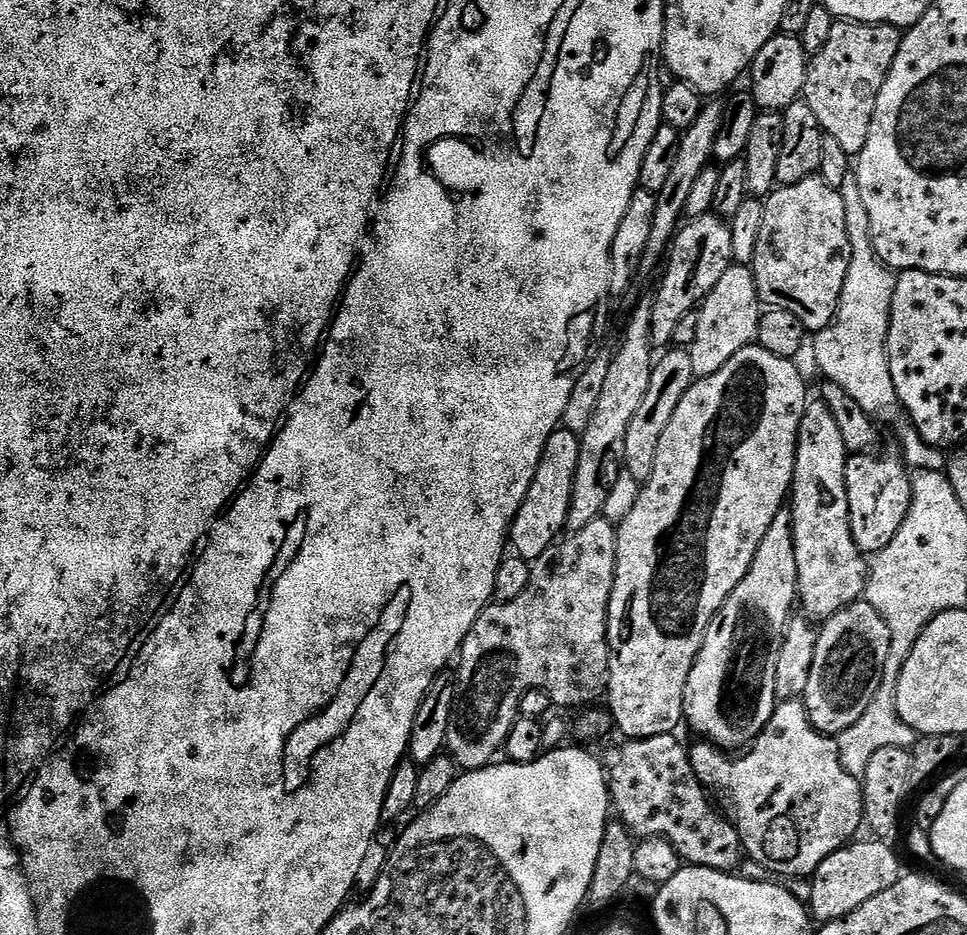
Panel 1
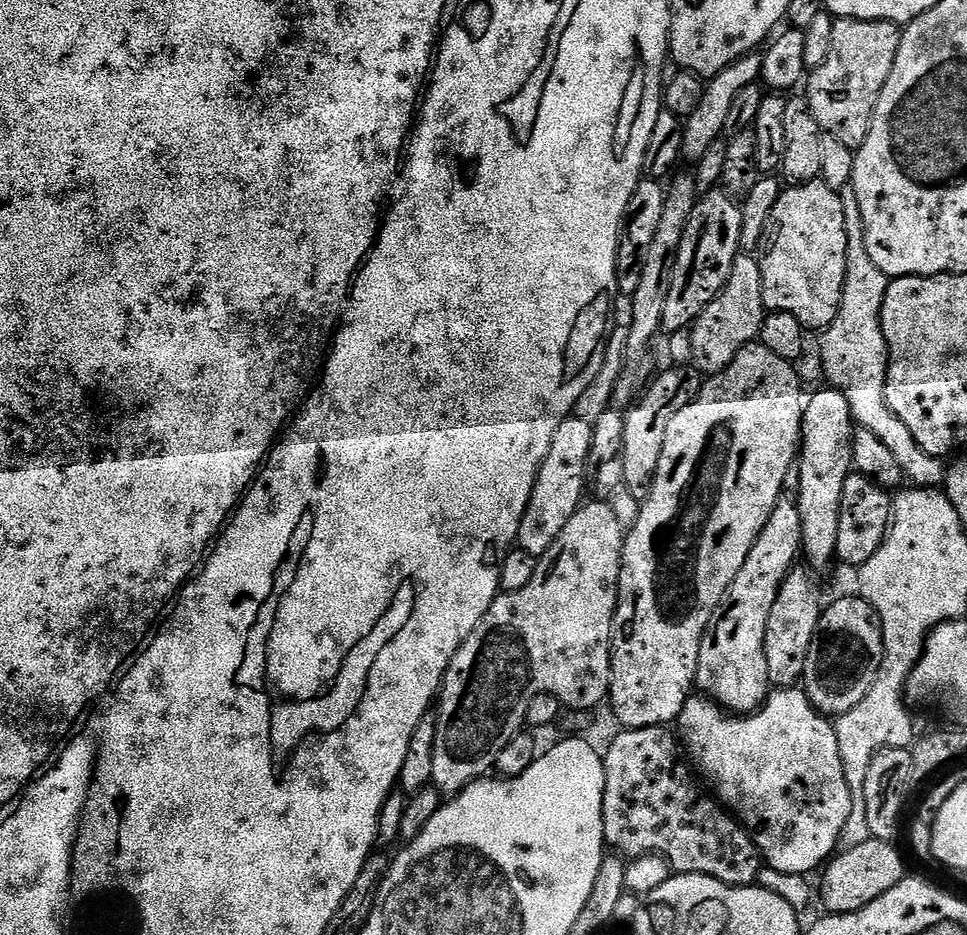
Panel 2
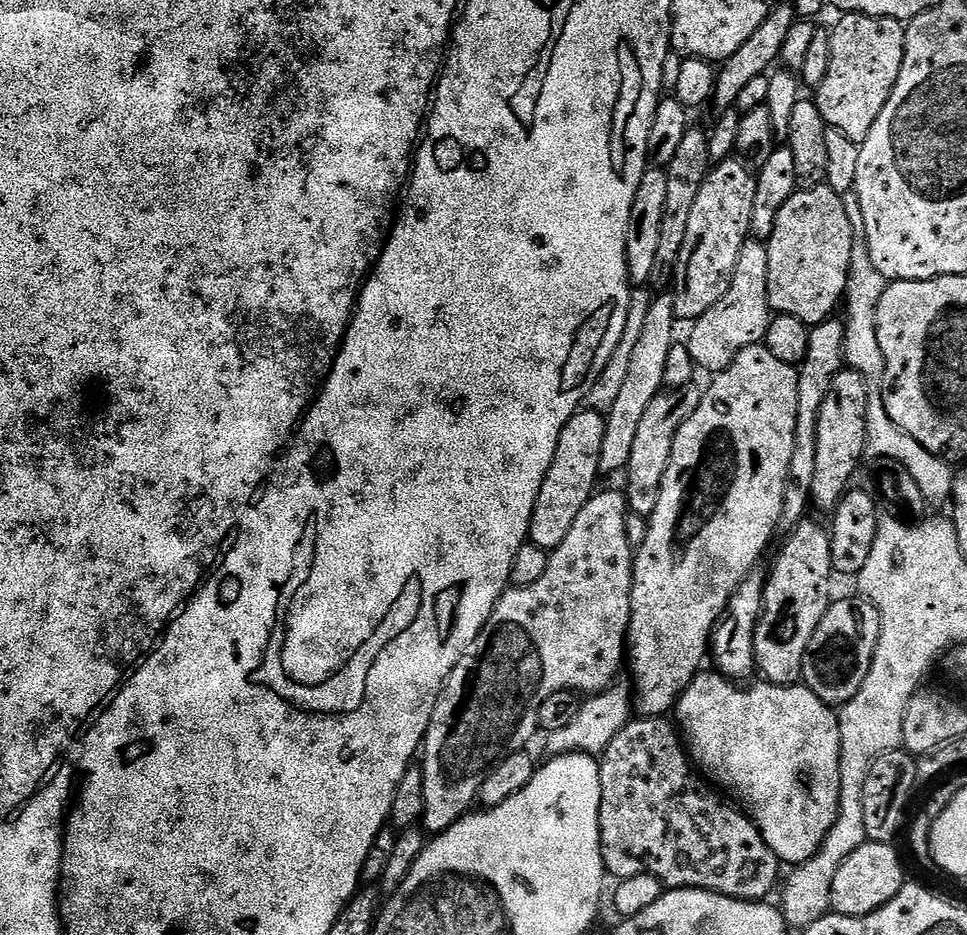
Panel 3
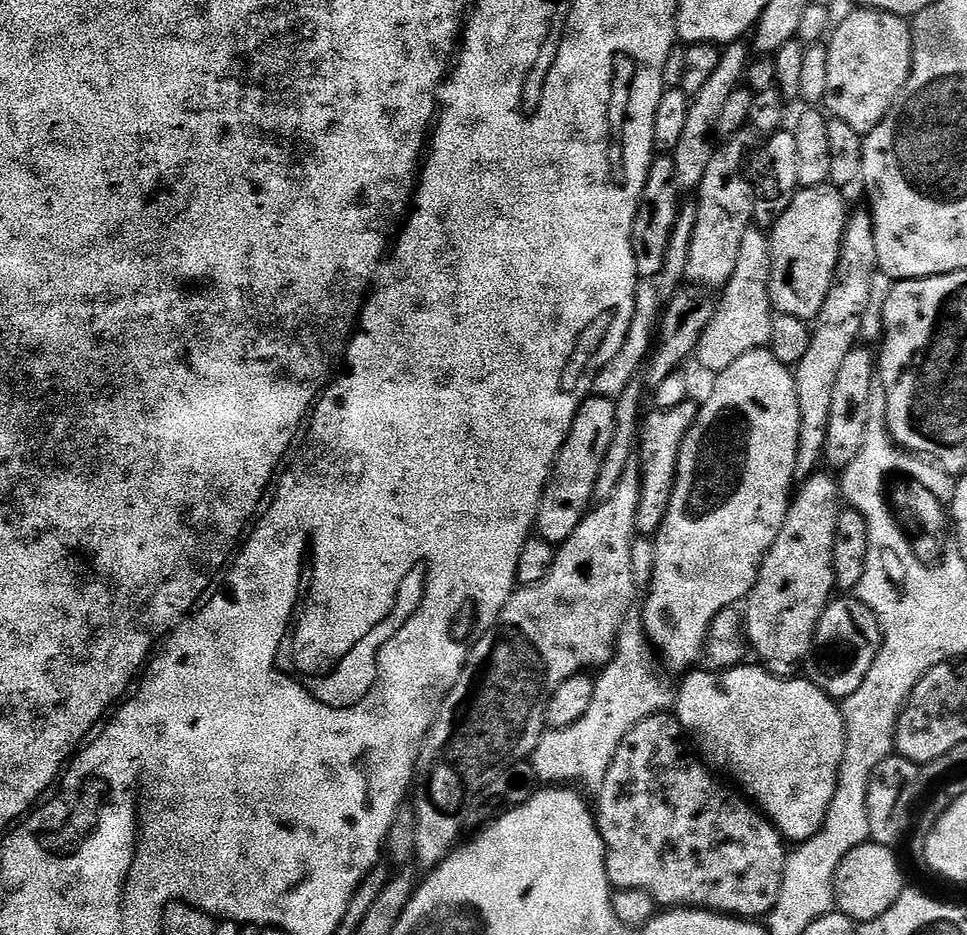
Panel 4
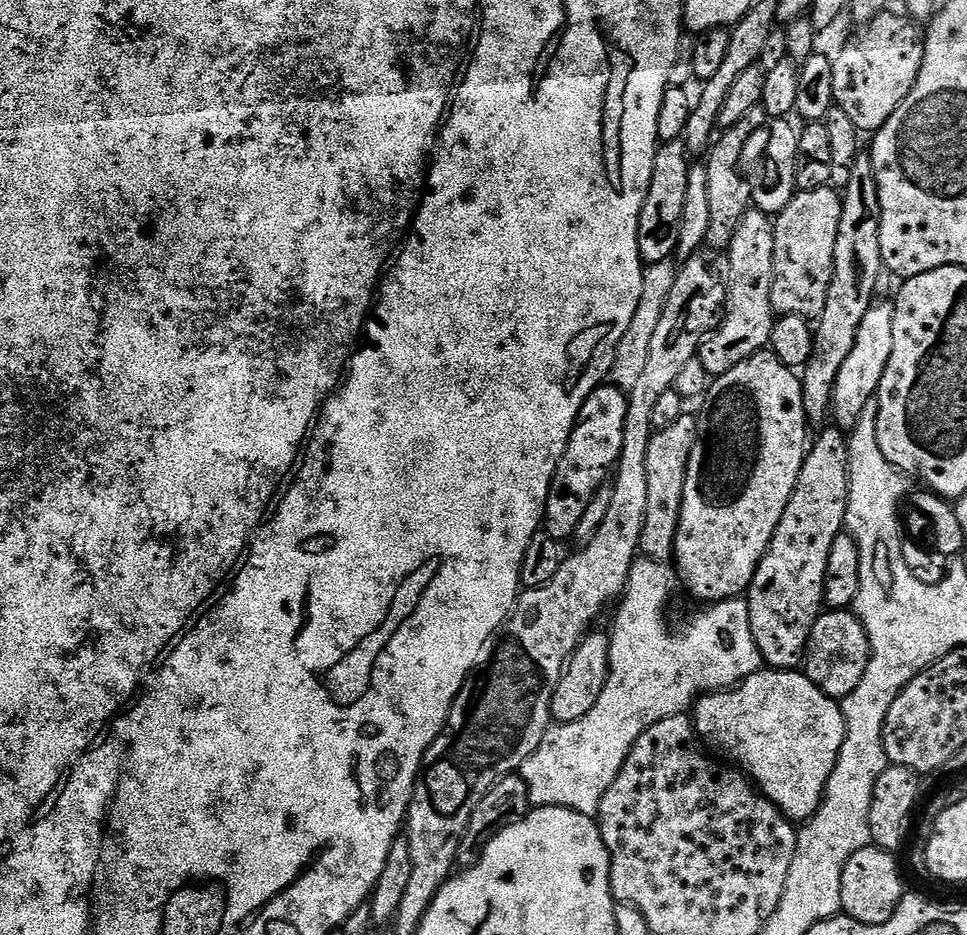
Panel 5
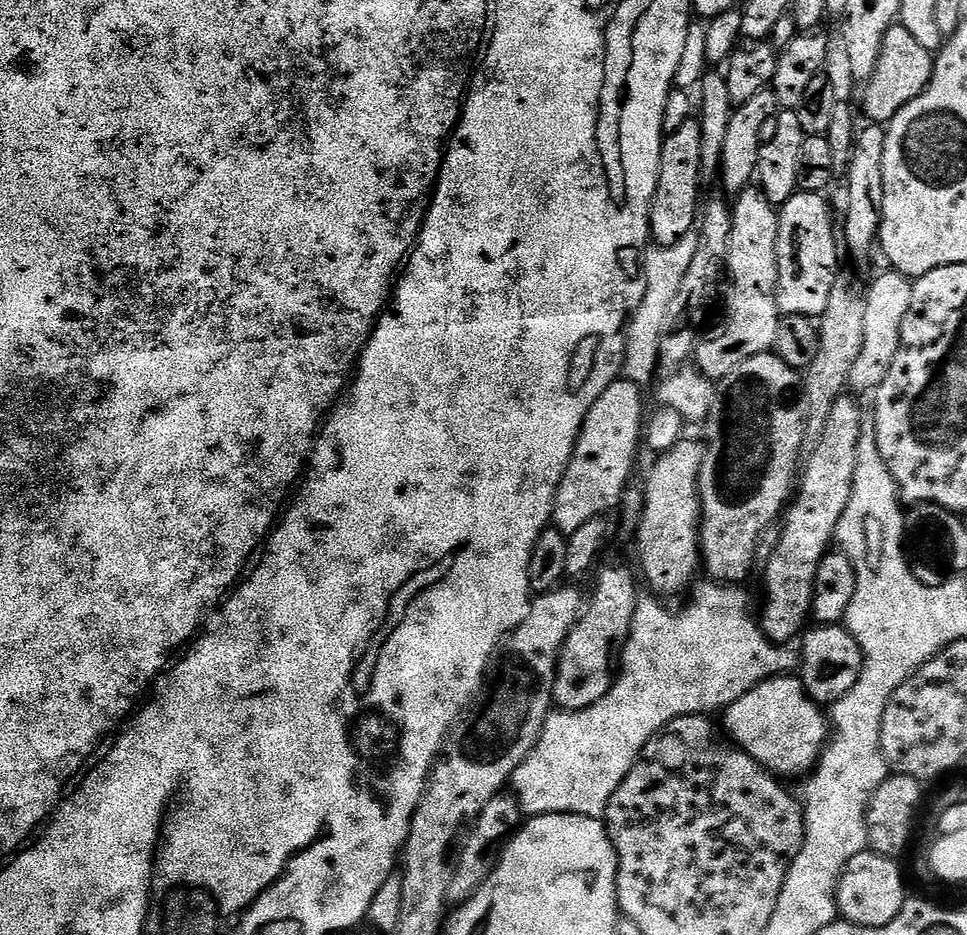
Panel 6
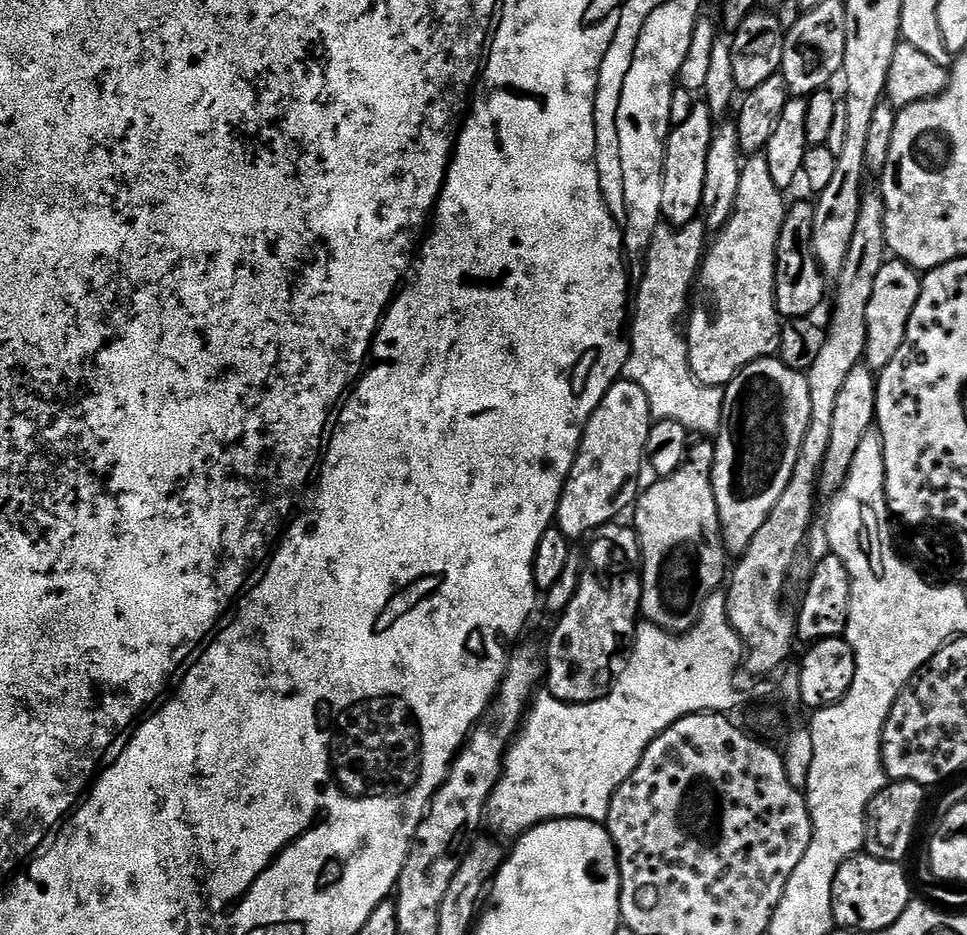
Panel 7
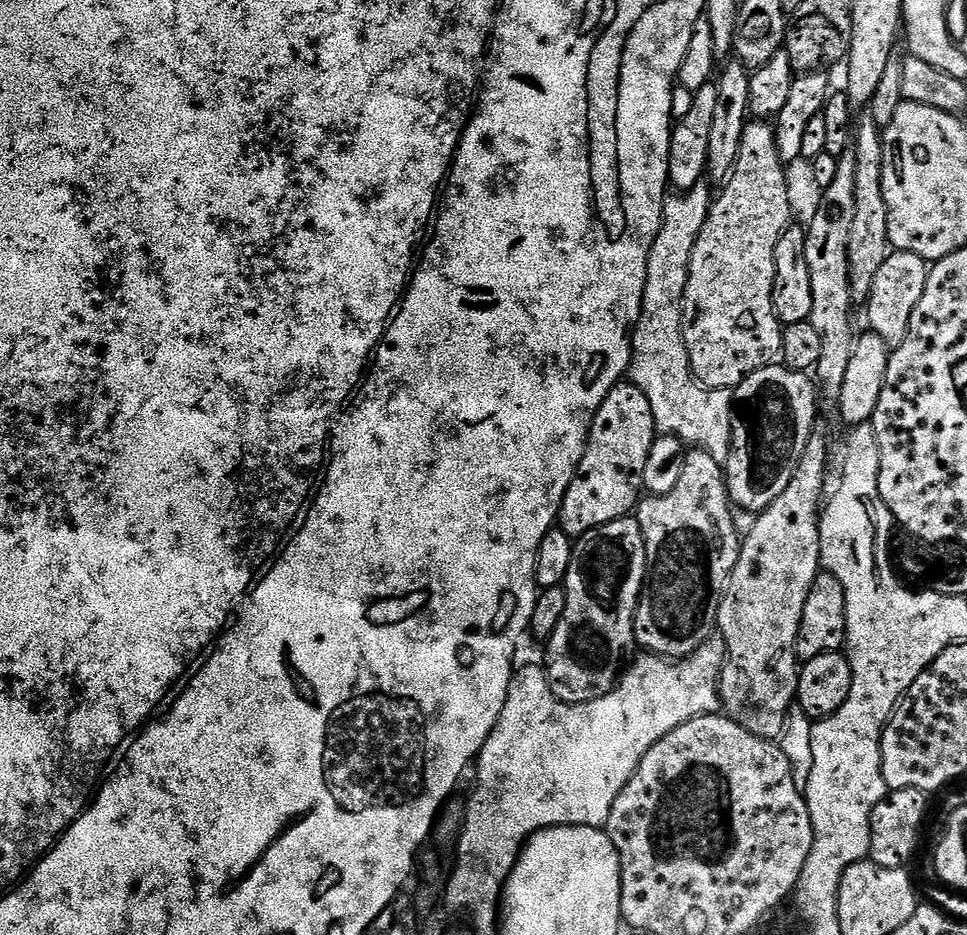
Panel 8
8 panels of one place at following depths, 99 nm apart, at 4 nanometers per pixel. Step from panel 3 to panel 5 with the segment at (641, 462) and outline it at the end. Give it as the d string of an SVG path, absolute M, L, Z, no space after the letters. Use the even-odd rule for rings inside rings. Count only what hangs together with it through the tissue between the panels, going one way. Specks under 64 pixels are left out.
M685 414L678 418L678 422L674 422L674 426L657 430L650 438L650 451L646 454L646 478L649 482L646 522L640 539L640 552L643 555L665 562L673 559L690 456L694 454L701 435L702 428L698 420L696 424L691 414Z

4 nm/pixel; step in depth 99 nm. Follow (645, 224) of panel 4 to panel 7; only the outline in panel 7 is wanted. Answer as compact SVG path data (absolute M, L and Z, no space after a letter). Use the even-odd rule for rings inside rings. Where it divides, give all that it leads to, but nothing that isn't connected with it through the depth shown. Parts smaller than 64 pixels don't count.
M693 103L690 114L669 131L664 142L664 173L662 174L662 206L660 215L674 228L681 228L701 215L702 189L706 183L706 158L710 155L710 138L714 118L708 105Z

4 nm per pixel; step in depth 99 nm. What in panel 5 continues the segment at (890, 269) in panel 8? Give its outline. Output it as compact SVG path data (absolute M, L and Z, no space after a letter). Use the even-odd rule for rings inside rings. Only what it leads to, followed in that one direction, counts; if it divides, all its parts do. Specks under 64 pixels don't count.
M876 302L870 310L866 310L866 318L862 318L862 326L858 326L854 350L850 350L846 362L842 362L842 370L838 370L838 382L834 382L830 416L835 427L841 430L856 427L858 418L862 418L862 410L866 410L866 402L870 402L880 389L890 354L894 354L894 310L891 303Z

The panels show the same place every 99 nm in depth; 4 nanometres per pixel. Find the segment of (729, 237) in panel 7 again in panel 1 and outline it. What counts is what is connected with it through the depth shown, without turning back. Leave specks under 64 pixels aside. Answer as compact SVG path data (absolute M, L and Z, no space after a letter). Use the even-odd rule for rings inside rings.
M732 263L698 309L698 331L694 333L694 342L688 348L697 378L718 374L718 370L722 370L722 366L738 354L738 350L749 347L755 341L761 311L762 301L751 267Z

